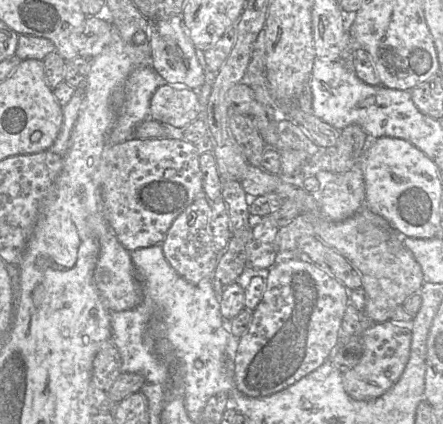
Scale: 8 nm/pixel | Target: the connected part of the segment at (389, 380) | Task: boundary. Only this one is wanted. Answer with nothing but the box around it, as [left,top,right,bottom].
[343,321,412,401]

